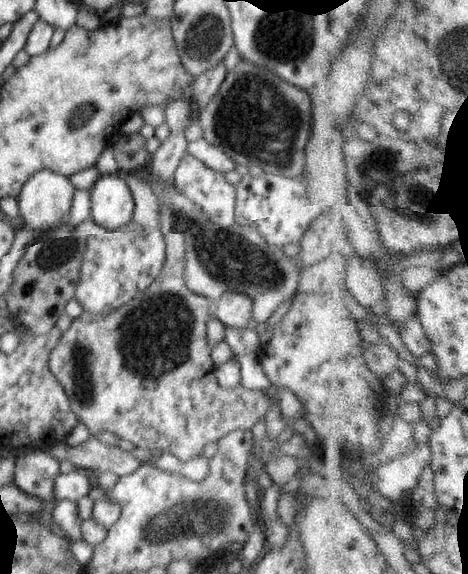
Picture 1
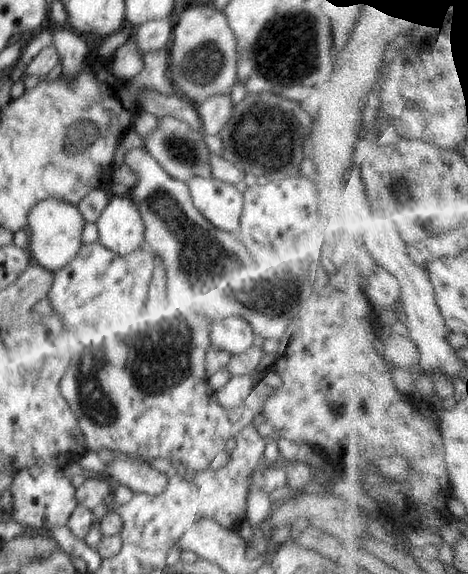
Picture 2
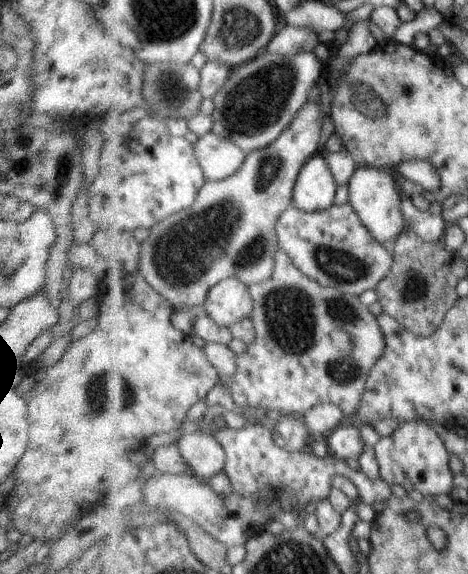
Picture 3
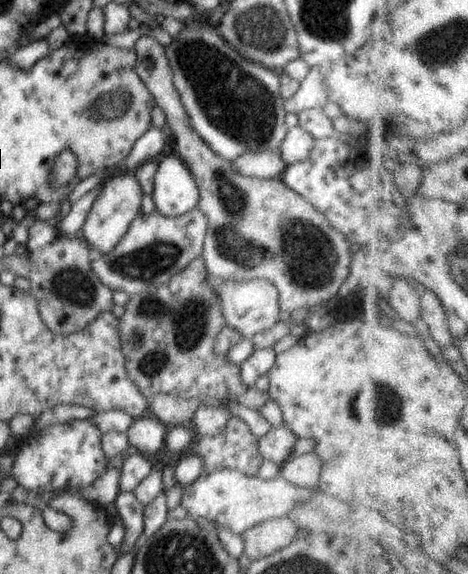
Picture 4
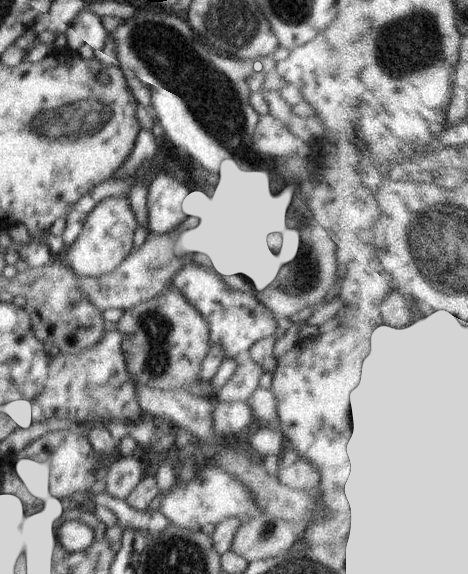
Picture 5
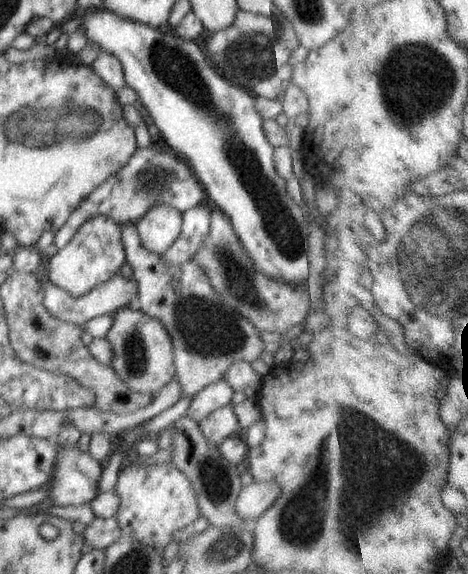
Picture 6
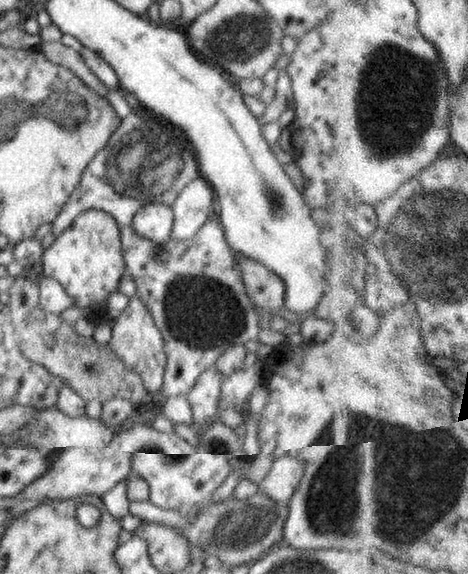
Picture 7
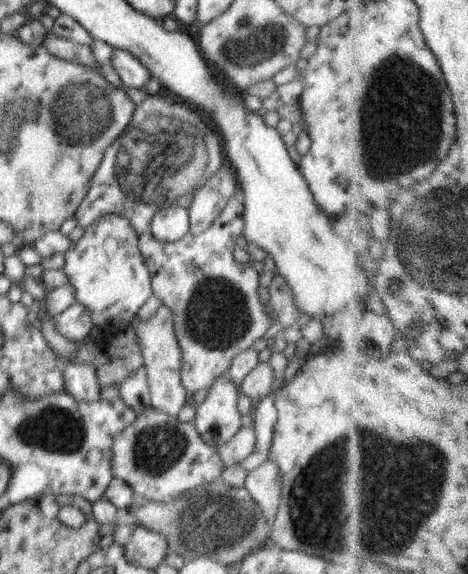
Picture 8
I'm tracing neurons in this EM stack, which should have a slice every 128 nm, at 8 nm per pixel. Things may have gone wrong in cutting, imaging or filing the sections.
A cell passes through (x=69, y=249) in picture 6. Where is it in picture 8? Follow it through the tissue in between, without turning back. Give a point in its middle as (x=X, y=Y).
(x=110, y=278)

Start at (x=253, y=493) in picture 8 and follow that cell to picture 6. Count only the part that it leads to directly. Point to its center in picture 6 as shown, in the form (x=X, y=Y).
(x=253, y=501)

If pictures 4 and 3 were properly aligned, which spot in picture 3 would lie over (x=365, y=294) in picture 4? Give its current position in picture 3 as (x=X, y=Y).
(x=120, y=291)

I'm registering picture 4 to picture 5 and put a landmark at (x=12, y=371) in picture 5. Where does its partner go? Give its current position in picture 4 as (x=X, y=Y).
(x=18, y=357)

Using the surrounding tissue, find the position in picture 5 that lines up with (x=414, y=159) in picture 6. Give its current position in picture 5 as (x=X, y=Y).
(x=408, y=141)

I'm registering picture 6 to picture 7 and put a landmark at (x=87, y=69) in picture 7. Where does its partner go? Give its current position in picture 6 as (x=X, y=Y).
(x=108, y=81)

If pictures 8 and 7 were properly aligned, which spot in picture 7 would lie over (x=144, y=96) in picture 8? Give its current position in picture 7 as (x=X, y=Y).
(x=130, y=98)

